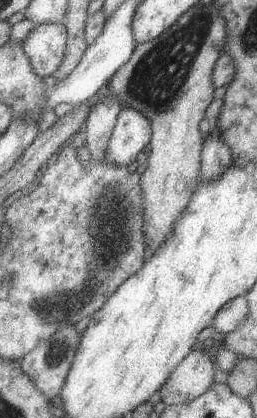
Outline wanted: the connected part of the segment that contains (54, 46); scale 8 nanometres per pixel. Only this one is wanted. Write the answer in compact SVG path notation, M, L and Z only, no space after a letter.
M40 23L24 40L26 54L30 56L34 70L42 78L54 77L58 72L66 58L68 39L68 28L65 24Z

